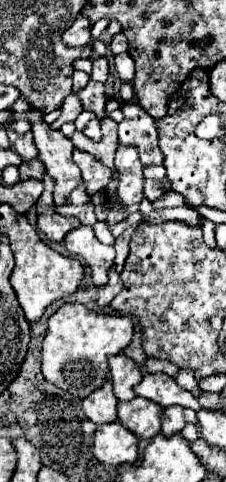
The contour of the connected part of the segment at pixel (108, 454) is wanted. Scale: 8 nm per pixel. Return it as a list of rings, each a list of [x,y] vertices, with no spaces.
[[[109,422],[97,428],[93,454],[107,466],[119,466],[125,462],[135,462],[139,458],[137,444],[139,438],[133,432],[125,430],[119,422]]]

